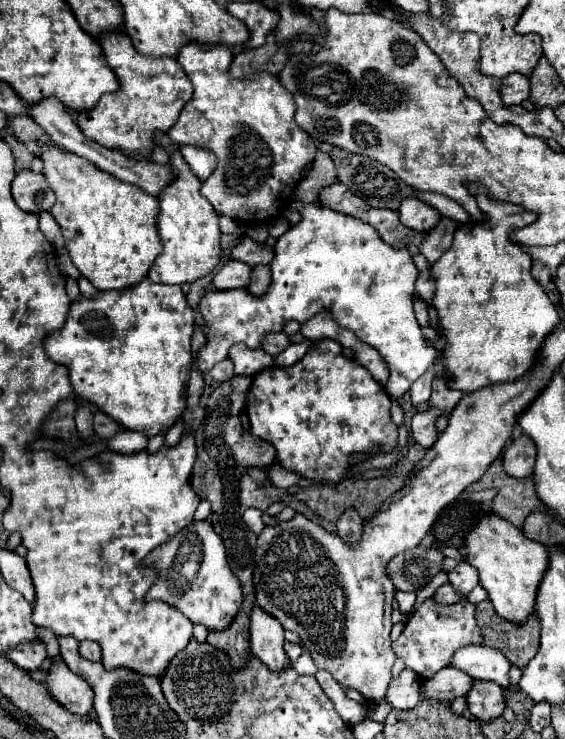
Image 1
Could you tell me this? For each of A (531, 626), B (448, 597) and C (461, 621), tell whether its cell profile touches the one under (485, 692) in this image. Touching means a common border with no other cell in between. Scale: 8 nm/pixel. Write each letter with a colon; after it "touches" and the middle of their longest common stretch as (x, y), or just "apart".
A: apart
B: apart
C: apart

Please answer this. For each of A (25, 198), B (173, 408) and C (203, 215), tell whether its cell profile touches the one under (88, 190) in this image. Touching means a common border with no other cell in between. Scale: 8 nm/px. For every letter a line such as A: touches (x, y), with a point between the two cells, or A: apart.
A: touches (51, 189)
B: touches (122, 289)
C: touches (158, 234)

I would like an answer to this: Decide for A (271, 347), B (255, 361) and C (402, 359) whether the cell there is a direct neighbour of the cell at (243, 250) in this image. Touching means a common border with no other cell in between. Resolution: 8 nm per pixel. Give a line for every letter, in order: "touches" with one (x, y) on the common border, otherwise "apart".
A: apart
B: apart
C: touches (273, 256)

